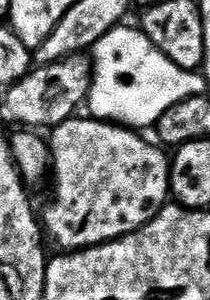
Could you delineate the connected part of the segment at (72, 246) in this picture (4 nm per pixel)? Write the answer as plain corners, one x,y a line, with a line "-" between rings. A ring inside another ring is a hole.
74,117
63,121
58,127
52,128
51,134
48,136
47,142
51,152
51,181
53,179
53,200
49,203
49,208
43,213
43,230
44,234
53,243
65,253
72,253
75,251
83,251
87,247
97,247
100,243
109,243
113,239
122,239
125,235
130,235
133,231
138,231
143,224
150,223
157,212
162,207
170,202
171,192
169,190
169,168
171,166
170,160
167,158
166,152
160,146
152,147
147,140
144,139
145,135
138,133
125,126
118,126
114,122
101,122
92,117

